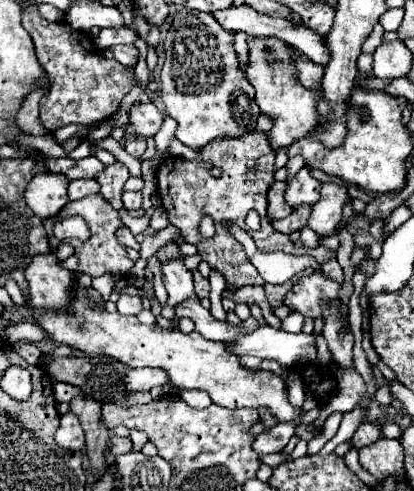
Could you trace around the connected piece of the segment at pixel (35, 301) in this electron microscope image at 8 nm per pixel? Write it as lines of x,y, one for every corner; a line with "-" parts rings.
53,251
37,253
25,269
25,279
29,283
31,307
65,309
69,305
69,285
73,281
73,273
61,267

